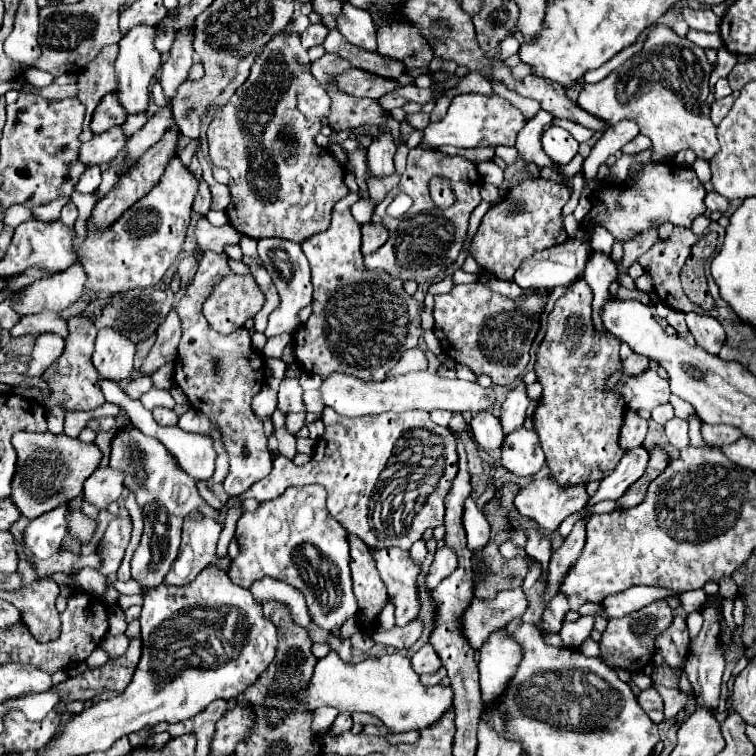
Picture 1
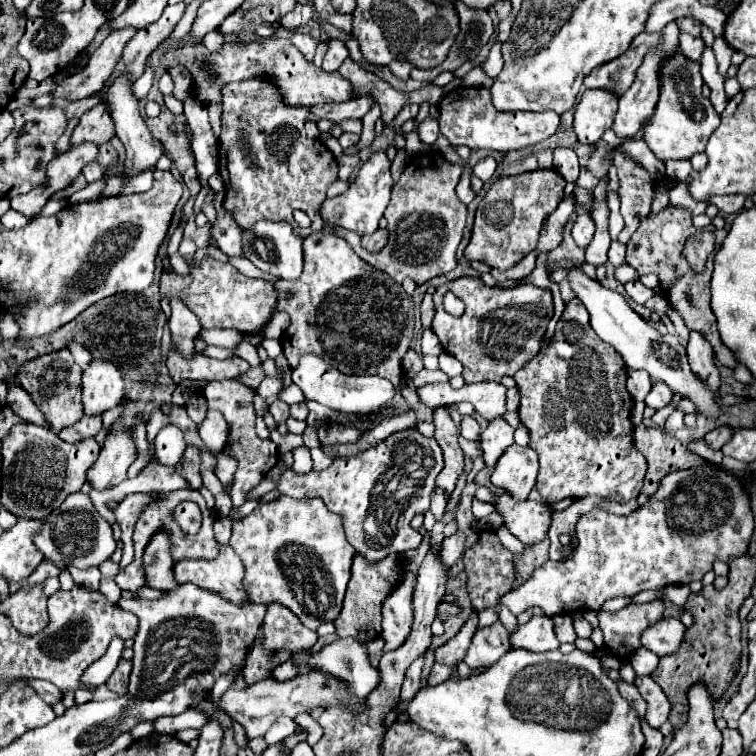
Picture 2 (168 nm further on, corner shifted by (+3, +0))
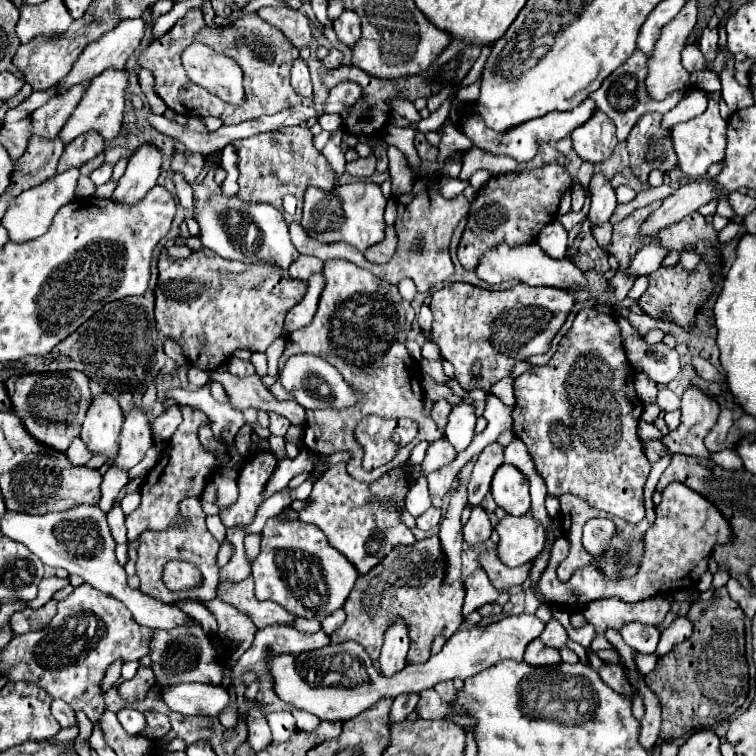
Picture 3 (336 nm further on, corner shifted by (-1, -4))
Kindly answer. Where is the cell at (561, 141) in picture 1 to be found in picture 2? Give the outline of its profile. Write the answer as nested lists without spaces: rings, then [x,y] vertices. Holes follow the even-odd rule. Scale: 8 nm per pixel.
[[[558,146],[554,148],[554,168],[564,176],[566,182],[576,182],[578,178],[578,156],[572,148],[566,146]]]

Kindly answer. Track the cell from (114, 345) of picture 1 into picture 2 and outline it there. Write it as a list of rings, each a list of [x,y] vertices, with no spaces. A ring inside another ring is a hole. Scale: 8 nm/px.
[[[108,358],[92,360],[82,374],[84,414],[102,414],[114,408],[124,396],[120,366]]]

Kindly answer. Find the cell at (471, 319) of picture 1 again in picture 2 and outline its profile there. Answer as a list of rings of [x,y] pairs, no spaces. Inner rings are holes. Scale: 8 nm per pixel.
[[[458,278],[448,284],[438,286],[438,290],[434,292],[434,304],[436,304],[436,314],[434,314],[432,330],[438,336],[442,350],[462,362],[462,366],[464,366],[462,376],[468,384],[486,382],[486,380],[500,382],[502,376],[514,376],[532,356],[538,354],[540,340],[542,340],[546,326],[554,312],[550,290],[538,288],[534,284],[524,284],[524,286],[516,286],[516,288],[508,288],[508,290],[496,290],[496,288],[484,286],[484,282],[480,278]],[[446,292],[454,292],[466,304],[466,310],[462,316],[452,316],[444,310],[442,300],[444,300]]]

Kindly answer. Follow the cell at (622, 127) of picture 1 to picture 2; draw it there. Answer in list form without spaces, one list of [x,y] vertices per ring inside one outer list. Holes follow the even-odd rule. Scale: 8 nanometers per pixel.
[[[670,22],[670,24],[664,26],[662,32],[664,32],[664,44],[662,44],[660,48],[650,50],[650,52],[644,56],[642,66],[640,66],[638,72],[636,72],[634,84],[632,84],[632,86],[628,88],[628,92],[624,92],[624,96],[620,98],[620,106],[618,106],[618,112],[616,112],[616,120],[614,120],[614,126],[612,126],[612,130],[616,132],[618,138],[636,136],[638,130],[642,128],[642,122],[644,122],[648,116],[652,116],[652,112],[654,112],[654,106],[656,106],[656,100],[658,100],[658,92],[660,92],[660,90],[658,90],[658,86],[660,86],[660,82],[658,82],[658,68],[660,68],[660,64],[662,64],[664,58],[672,56],[672,54],[678,50],[678,34],[680,34],[680,30],[678,30],[676,22]]]

